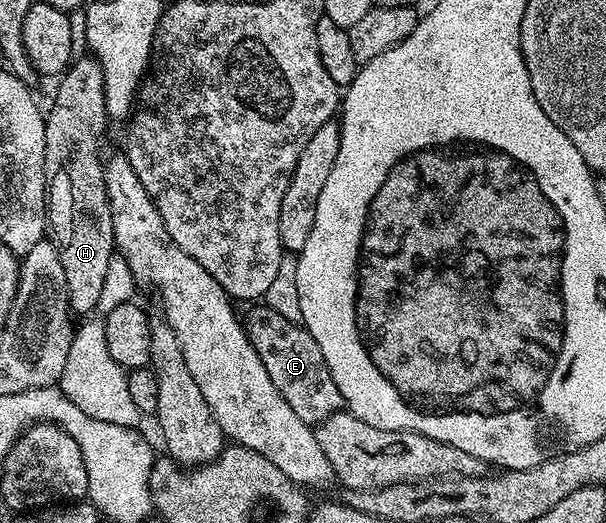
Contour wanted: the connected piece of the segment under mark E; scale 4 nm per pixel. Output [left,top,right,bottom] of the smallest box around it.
[246,305,344,425]

